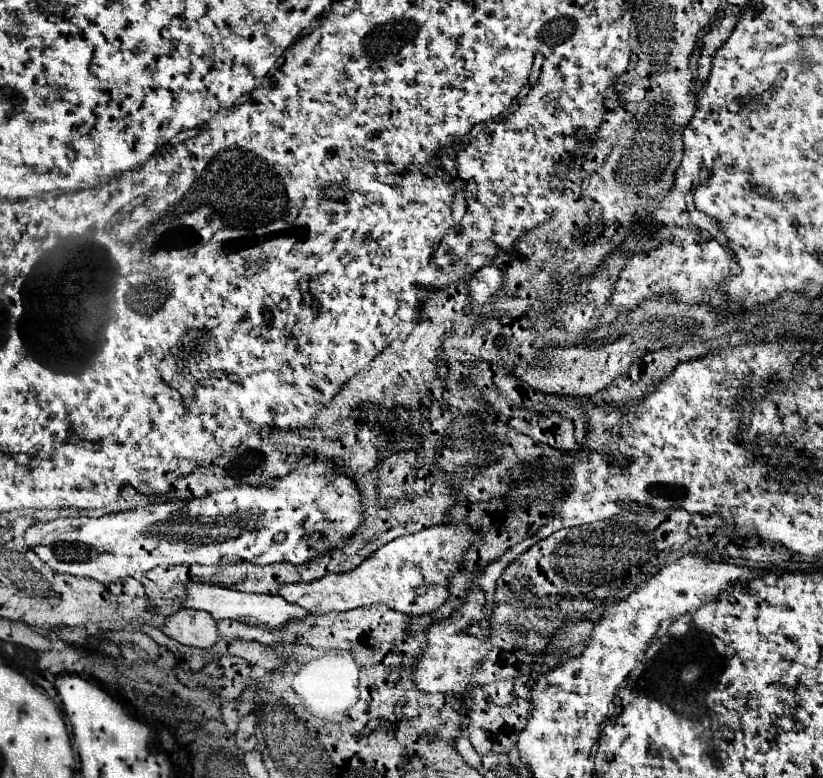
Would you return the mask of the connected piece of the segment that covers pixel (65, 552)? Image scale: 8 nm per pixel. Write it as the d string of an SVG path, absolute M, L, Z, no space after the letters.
M316 459L314 463L310 465L304 465L302 469L298 471L292 471L290 475L282 477L282 479L274 479L272 483L266 483L262 487L250 487L250 485L242 485L242 487L236 487L236 489L228 489L228 491L218 491L218 493L212 493L208 497L202 497L202 499L192 499L188 503L182 503L182 501L166 501L166 503L152 503L152 505L146 505L146 507L138 507L138 509L132 509L132 511L122 511L122 513L112 513L112 515L104 515L104 517L98 517L98 519L92 519L92 517L66 517L66 519L54 519L54 521L48 521L48 523L42 523L42 521L36 521L32 523L32 527L26 529L26 545L44 561L48 563L54 571L58 573L68 573L68 575L76 575L76 577L90 577L90 579L96 579L100 583L116 583L118 579L124 579L124 577L134 577L134 573L146 573L150 571L152 567L156 565L178 565L178 563L200 563L200 565L222 565L222 563L234 563L234 561L248 561L248 563L256 563L256 565L270 565L270 563L276 563L276 561L288 561L288 563L306 563L310 559L316 559L320 555L324 555L326 551L330 551L332 547L340 545L342 541L346 541L348 537L352 537L356 533L356 529L360 527L362 523L362 515L360 515L360 493L358 493L358 487L356 483L350 479L350 477L344 477L336 471L334 463L328 463L328 461L320 461Z

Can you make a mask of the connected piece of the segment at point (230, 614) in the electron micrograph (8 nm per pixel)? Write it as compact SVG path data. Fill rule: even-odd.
M188 583L186 585L186 599L182 609L196 609L210 613L216 621L232 619L242 621L246 625L264 625L264 627L284 627L290 619L304 619L308 613L294 605L286 603L280 595L260 595L260 593L240 593L222 585L202 585L202 583Z

